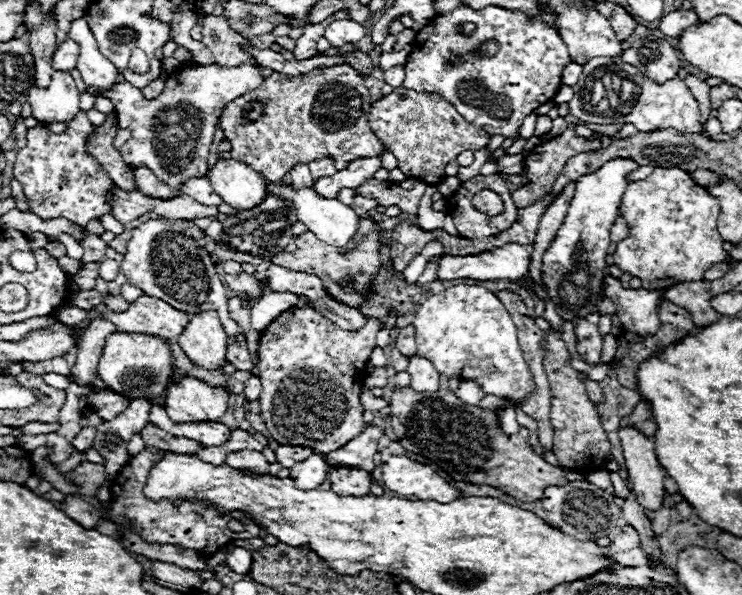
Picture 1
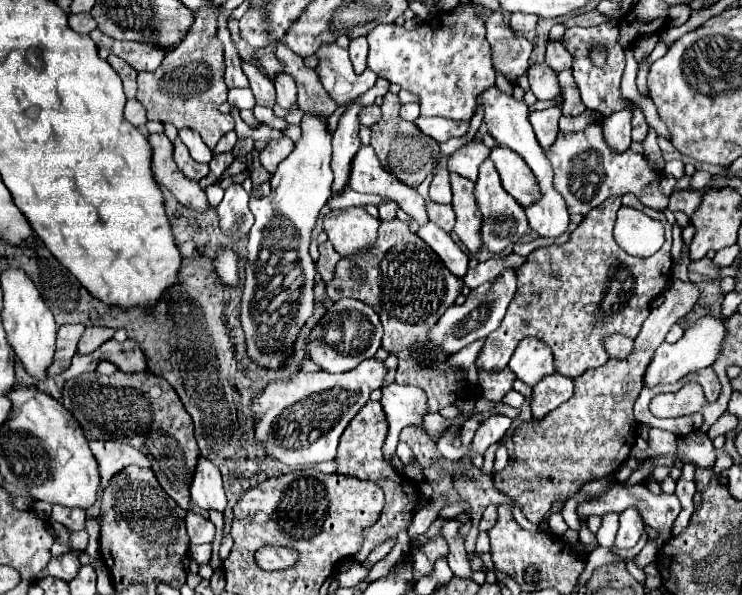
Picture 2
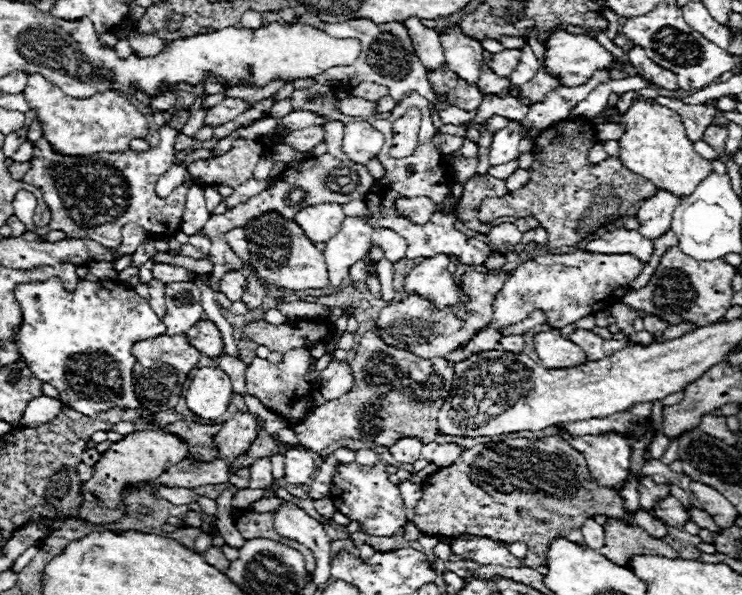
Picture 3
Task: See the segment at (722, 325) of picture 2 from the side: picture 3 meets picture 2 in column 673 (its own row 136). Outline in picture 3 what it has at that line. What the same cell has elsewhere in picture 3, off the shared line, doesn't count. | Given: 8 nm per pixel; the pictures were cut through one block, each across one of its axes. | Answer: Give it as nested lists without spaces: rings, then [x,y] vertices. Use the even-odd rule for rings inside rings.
[[[366,120],[348,122],[344,126],[342,150],[352,162],[366,166],[370,160],[378,156],[382,146],[384,146],[384,136],[376,128],[372,128],[372,124],[368,124]]]

